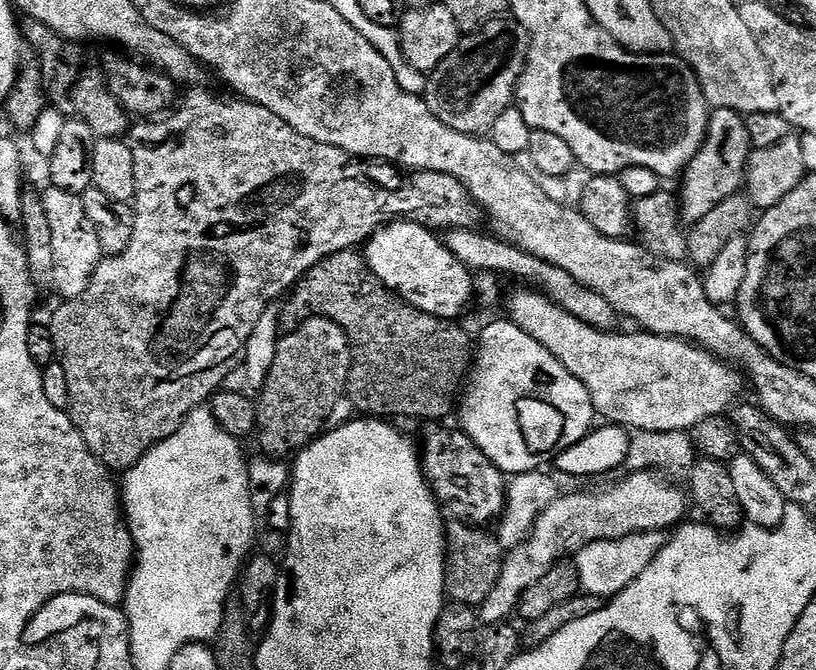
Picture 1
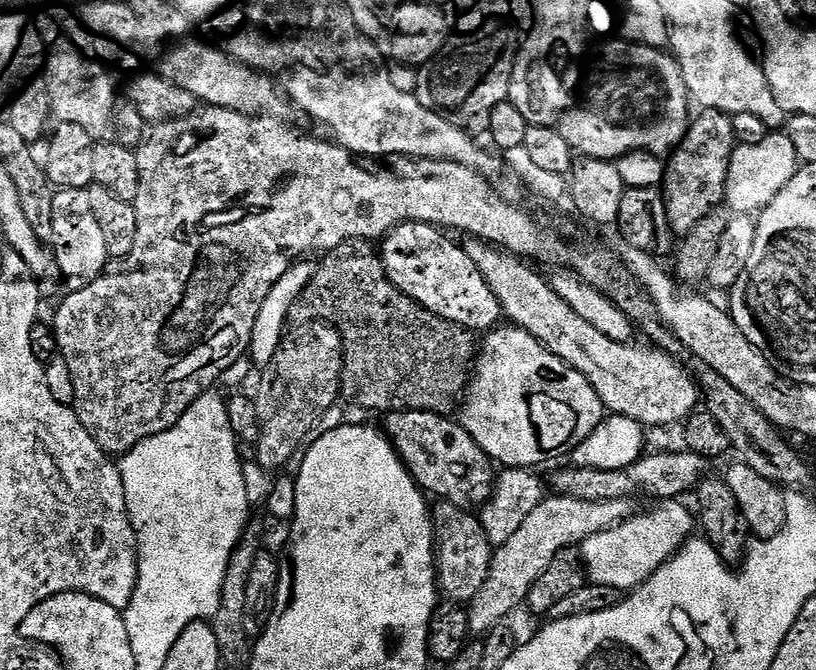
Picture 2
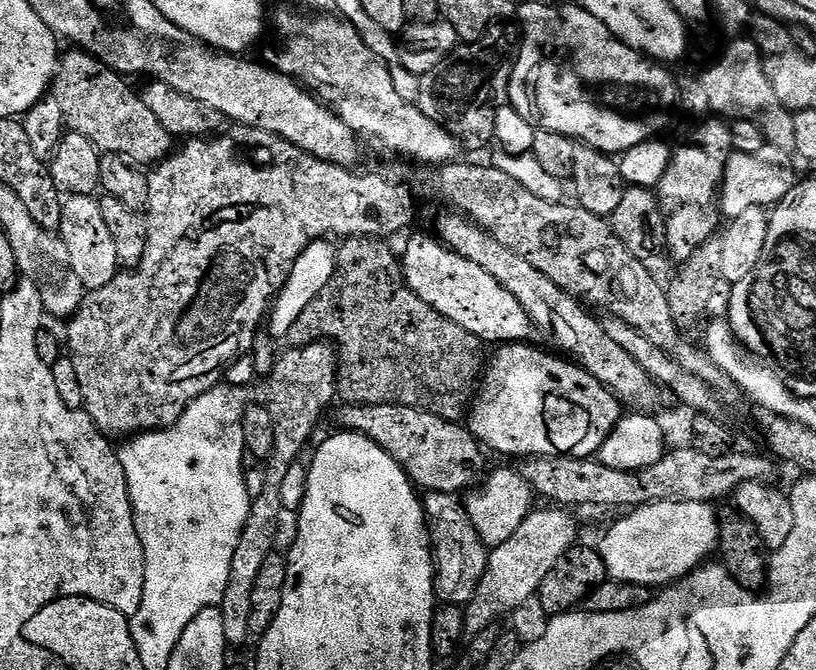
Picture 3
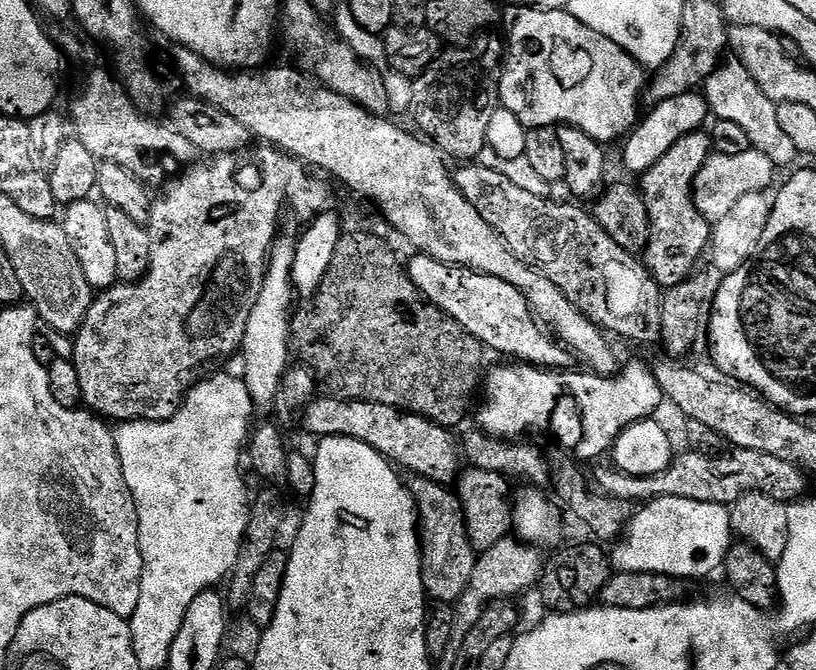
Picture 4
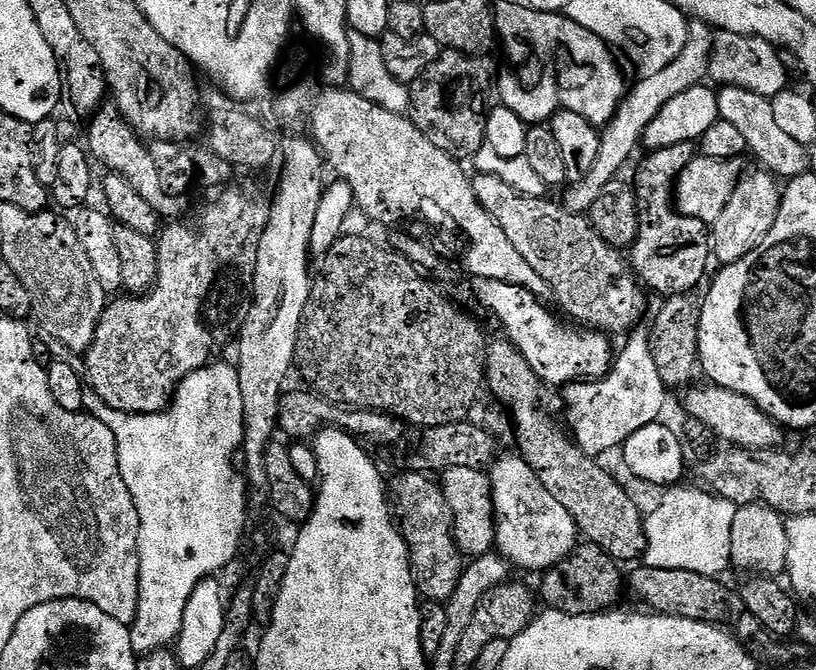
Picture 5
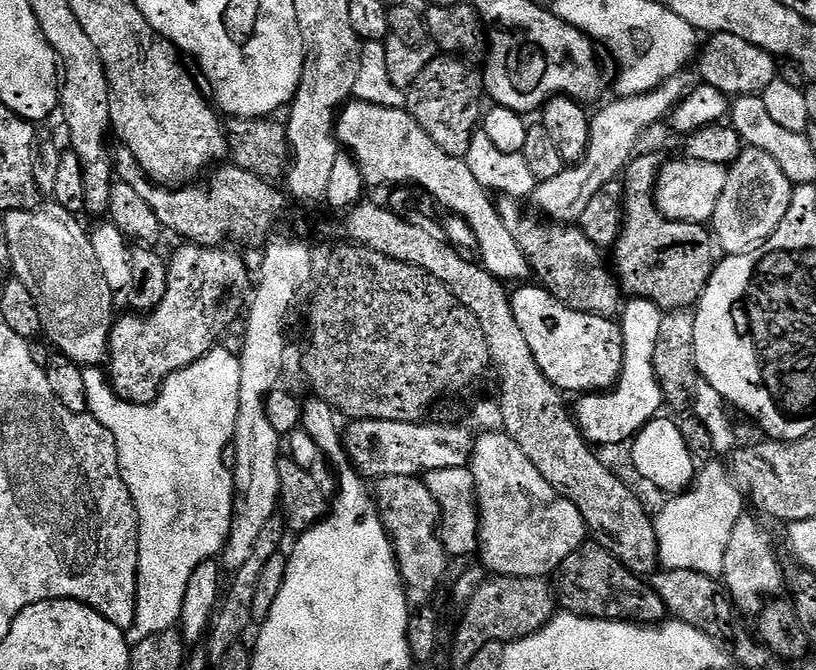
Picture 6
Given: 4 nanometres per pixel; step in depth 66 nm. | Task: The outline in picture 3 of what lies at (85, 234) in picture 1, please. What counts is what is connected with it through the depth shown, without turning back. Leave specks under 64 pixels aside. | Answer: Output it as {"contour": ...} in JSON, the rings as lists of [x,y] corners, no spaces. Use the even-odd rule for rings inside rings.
{"contour":[[[91,195],[69,196],[60,204],[58,239],[71,275],[84,290],[98,290],[118,274],[118,254],[114,250],[114,240],[110,238],[110,230],[106,222],[102,222],[100,207]]]}

